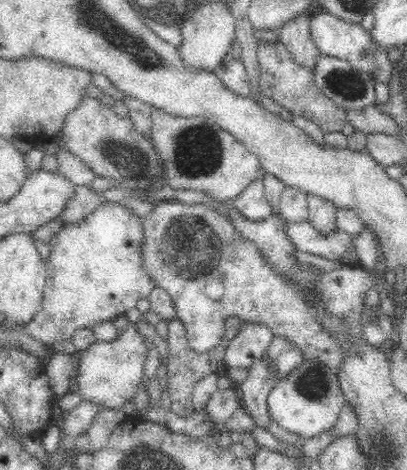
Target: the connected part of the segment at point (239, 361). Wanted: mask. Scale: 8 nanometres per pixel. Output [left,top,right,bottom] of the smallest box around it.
[222,322,274,370]

